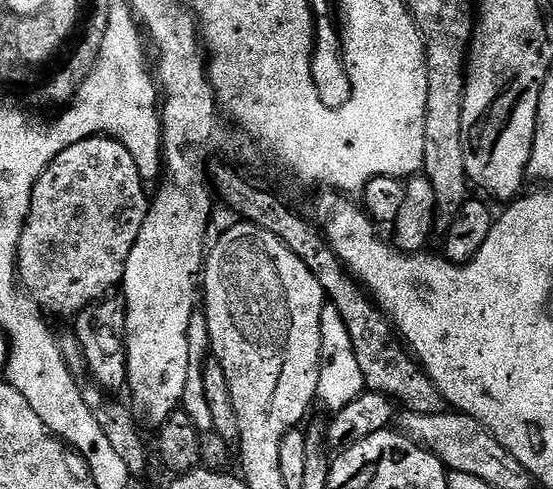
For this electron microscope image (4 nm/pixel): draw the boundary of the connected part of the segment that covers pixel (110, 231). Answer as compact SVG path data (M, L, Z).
M99 137L80 141L79 144L64 149L64 153L60 153L56 157L56 161L52 161L48 165L48 169L44 169L44 173L36 181L28 221L24 225L24 233L20 237L20 245L18 246L19 280L26 294L42 308L43 312L49 313L51 316L54 314L76 317L89 303L96 303L100 299L107 298L113 292L110 290L113 287L115 290L121 284L124 269L128 265L128 253L132 253L132 245L136 241L136 237L140 237L140 225L144 225L144 217L150 208L150 199L148 194L146 195L146 189L148 189L147 184L143 182L135 162L132 161L132 153L115 139Z

